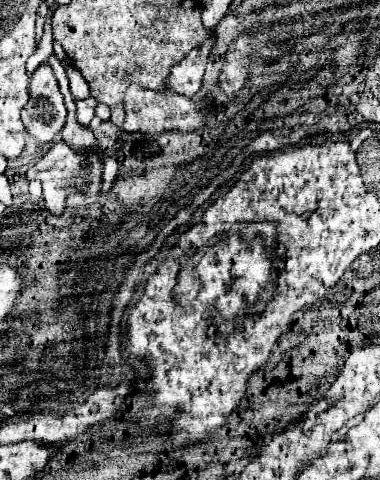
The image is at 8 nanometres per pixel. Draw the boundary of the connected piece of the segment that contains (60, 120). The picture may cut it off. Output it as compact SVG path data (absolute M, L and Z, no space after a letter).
M48 63L40 65L30 81L30 101L22 109L22 123L36 139L40 147L50 147L56 143L58 133L66 123L66 107L58 81Z

